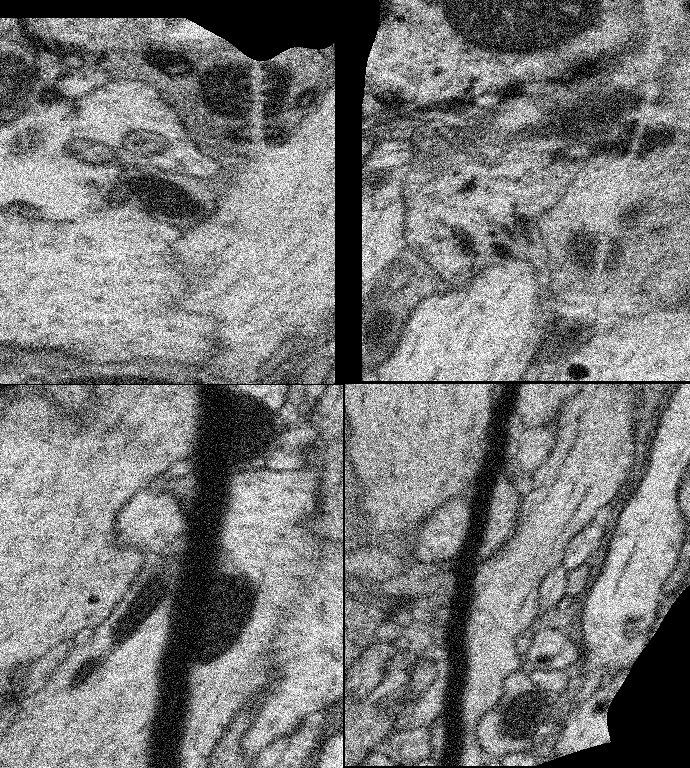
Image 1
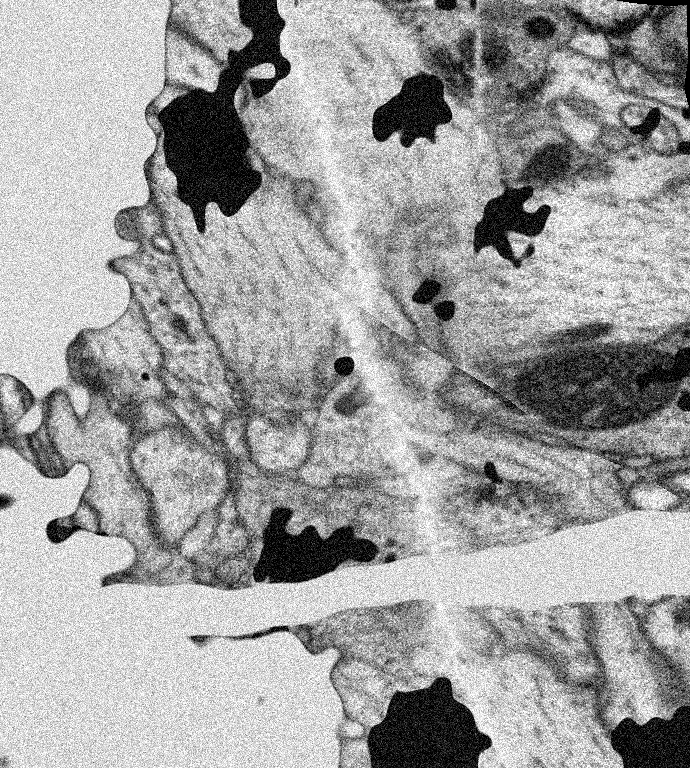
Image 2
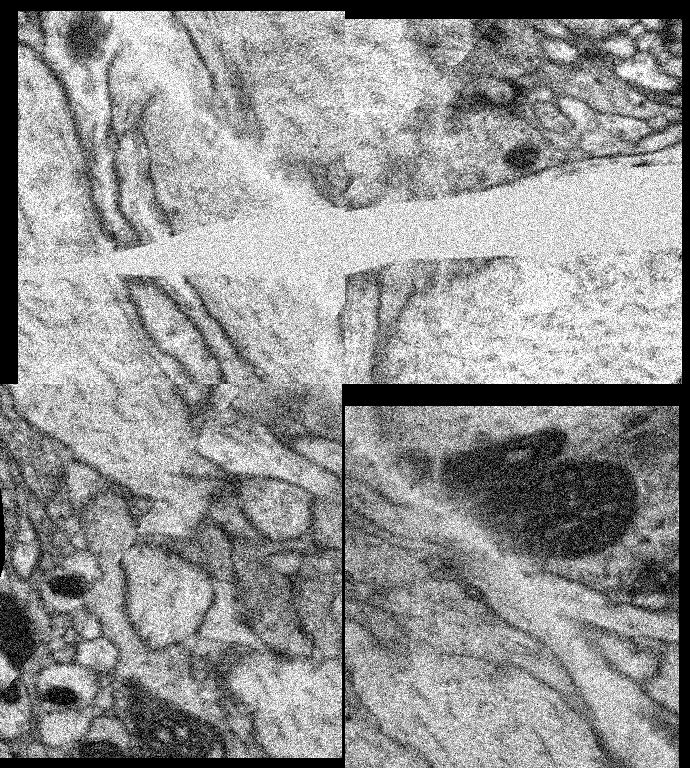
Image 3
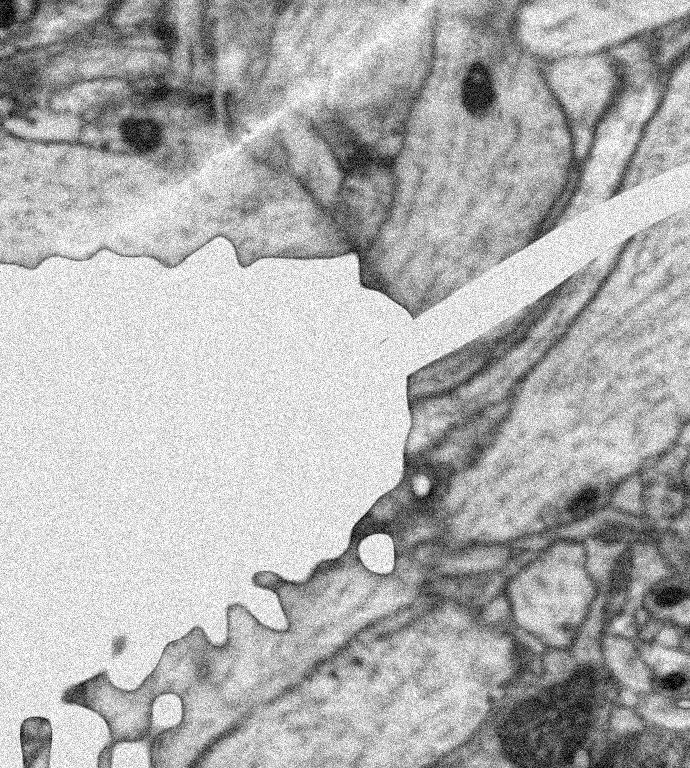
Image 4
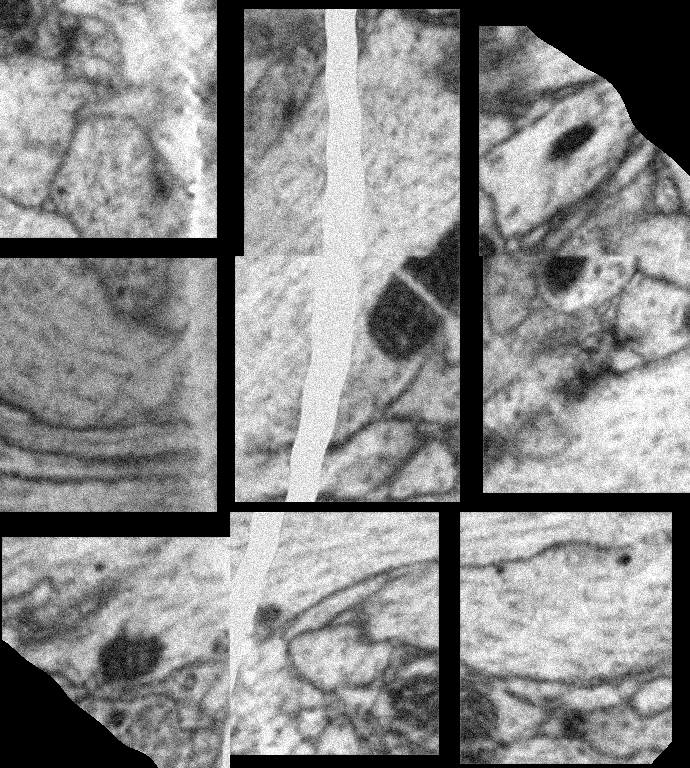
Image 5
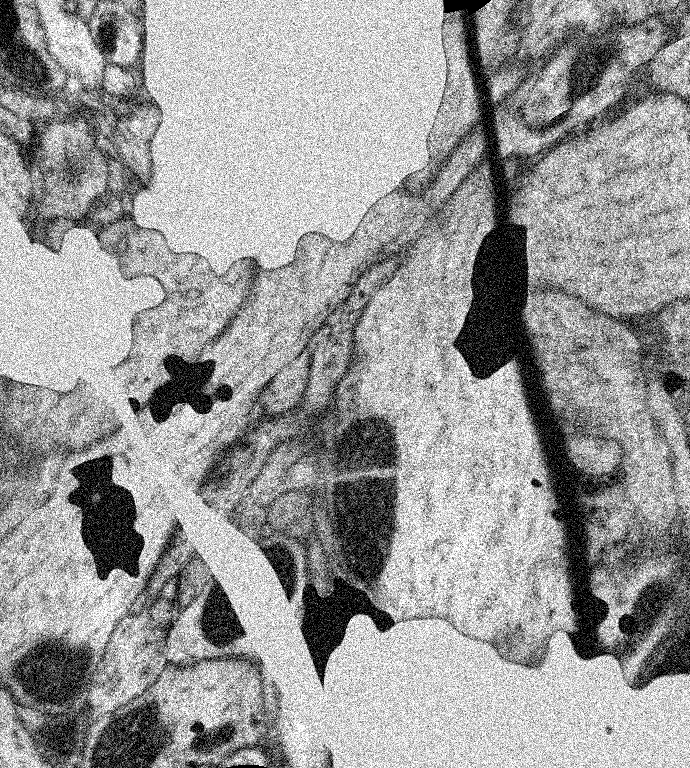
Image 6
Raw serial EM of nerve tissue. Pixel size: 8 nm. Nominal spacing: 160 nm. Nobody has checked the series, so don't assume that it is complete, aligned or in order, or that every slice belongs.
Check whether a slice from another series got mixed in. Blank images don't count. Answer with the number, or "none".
none

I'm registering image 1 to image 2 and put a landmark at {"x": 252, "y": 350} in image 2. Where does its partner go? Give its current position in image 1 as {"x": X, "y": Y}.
{"x": 444, "y": 404}

